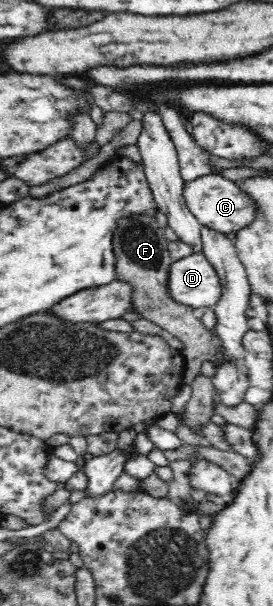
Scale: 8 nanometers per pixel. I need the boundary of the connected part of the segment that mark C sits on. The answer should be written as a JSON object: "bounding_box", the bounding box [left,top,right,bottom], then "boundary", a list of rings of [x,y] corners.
{"bounding_box":[183,173,255,234],"boundary":[[[209,173],[183,185],[183,200],[189,211],[199,220],[202,226],[215,232],[228,234],[247,227],[255,219],[255,206],[243,190],[239,190],[236,182],[223,178],[220,174]]]}

